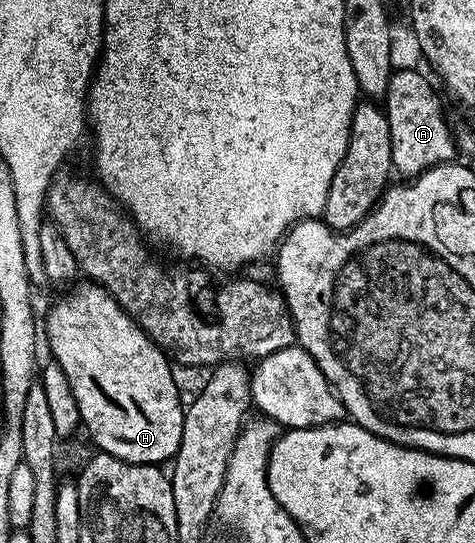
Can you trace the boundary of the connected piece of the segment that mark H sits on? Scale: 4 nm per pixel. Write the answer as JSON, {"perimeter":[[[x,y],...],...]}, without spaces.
{"perimeter":[[[77,283],[68,290],[69,298],[61,301],[58,305],[53,305],[49,309],[49,314],[45,317],[45,329],[43,325],[43,337],[49,340],[49,349],[53,352],[52,360],[59,367],[63,367],[63,375],[67,375],[67,383],[71,383],[71,391],[75,391],[75,403],[79,403],[79,415],[84,432],[89,432],[91,440],[97,444],[96,448],[102,453],[109,453],[117,457],[120,461],[135,463],[136,465],[160,466],[161,461],[172,462],[173,457],[179,451],[179,443],[183,439],[183,419],[185,410],[181,393],[177,390],[177,381],[173,378],[174,366],[164,349],[159,348],[156,343],[145,334],[133,321],[132,315],[114,299],[102,285],[92,283]]]}

